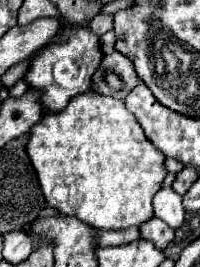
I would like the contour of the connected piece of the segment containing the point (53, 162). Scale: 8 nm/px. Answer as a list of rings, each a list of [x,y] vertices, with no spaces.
[[[95,90],[75,96],[63,112],[43,116],[43,120],[31,128],[27,154],[35,166],[45,200],[55,210],[79,216],[97,230],[121,230],[147,222],[153,216],[151,200],[167,176],[165,156],[147,140],[135,116],[125,108],[125,102]]]

